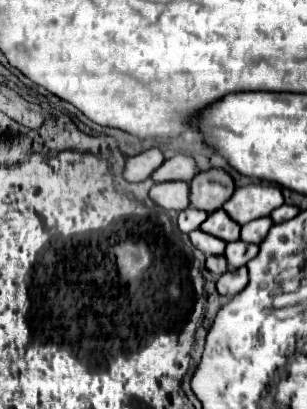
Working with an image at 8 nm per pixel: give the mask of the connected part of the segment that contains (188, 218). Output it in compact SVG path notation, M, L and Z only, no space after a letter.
M188 207L188 209L180 211L180 215L178 215L178 229L180 229L182 233L190 233L190 231L198 229L198 227L206 221L206 217L208 217L208 213Z

